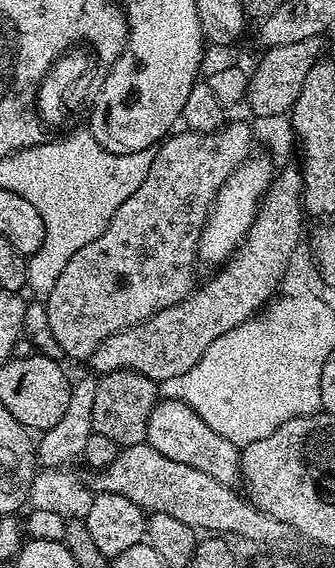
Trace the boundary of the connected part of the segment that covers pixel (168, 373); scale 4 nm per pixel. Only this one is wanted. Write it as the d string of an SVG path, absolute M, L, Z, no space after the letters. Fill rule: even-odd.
M278 168L257 207L257 214L247 235L241 240L241 246L214 272L217 274L206 285L198 284L185 300L151 315L143 323L135 323L135 327L107 335L107 339L95 347L91 358L92 372L104 375L130 369L158 383L175 379L175 375L191 371L191 367L203 359L203 351L207 351L207 347L211 347L219 335L235 331L235 327L262 312L274 300L297 244L300 241L302 244L302 195L303 175L300 168Z

